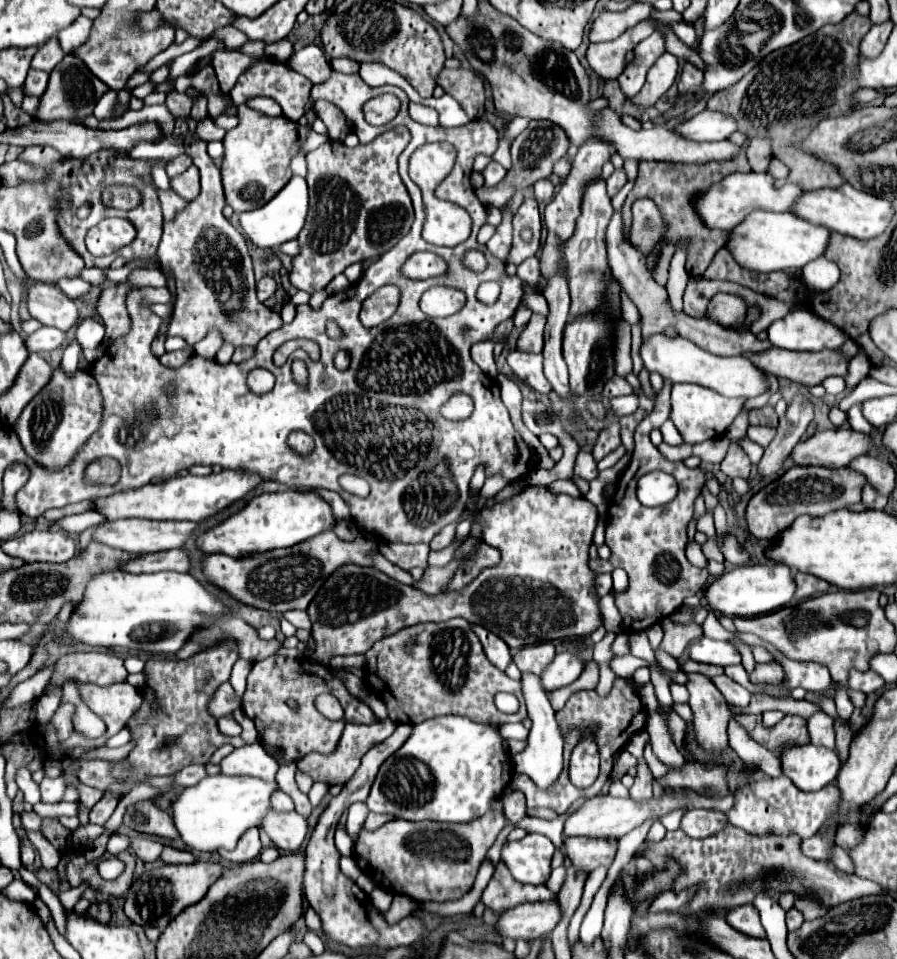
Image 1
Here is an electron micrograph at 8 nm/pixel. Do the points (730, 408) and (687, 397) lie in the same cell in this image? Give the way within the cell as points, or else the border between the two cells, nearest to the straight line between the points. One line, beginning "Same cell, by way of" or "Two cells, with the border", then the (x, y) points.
Same cell, by way of (686, 399)

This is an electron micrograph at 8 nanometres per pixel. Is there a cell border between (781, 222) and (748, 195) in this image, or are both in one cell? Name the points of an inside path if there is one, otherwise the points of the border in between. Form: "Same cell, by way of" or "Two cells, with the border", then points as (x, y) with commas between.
Two cells, with the border (728, 231), (741, 224), (750, 213), (757, 210), (787, 212)

